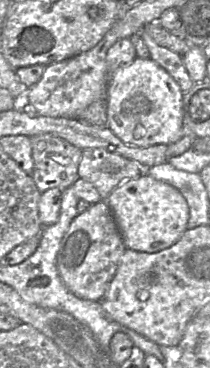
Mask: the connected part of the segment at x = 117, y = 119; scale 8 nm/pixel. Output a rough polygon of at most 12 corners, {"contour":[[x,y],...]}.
{"contour":[[151,58],[110,75],[107,126],[128,145],[168,145],[183,94]]}

